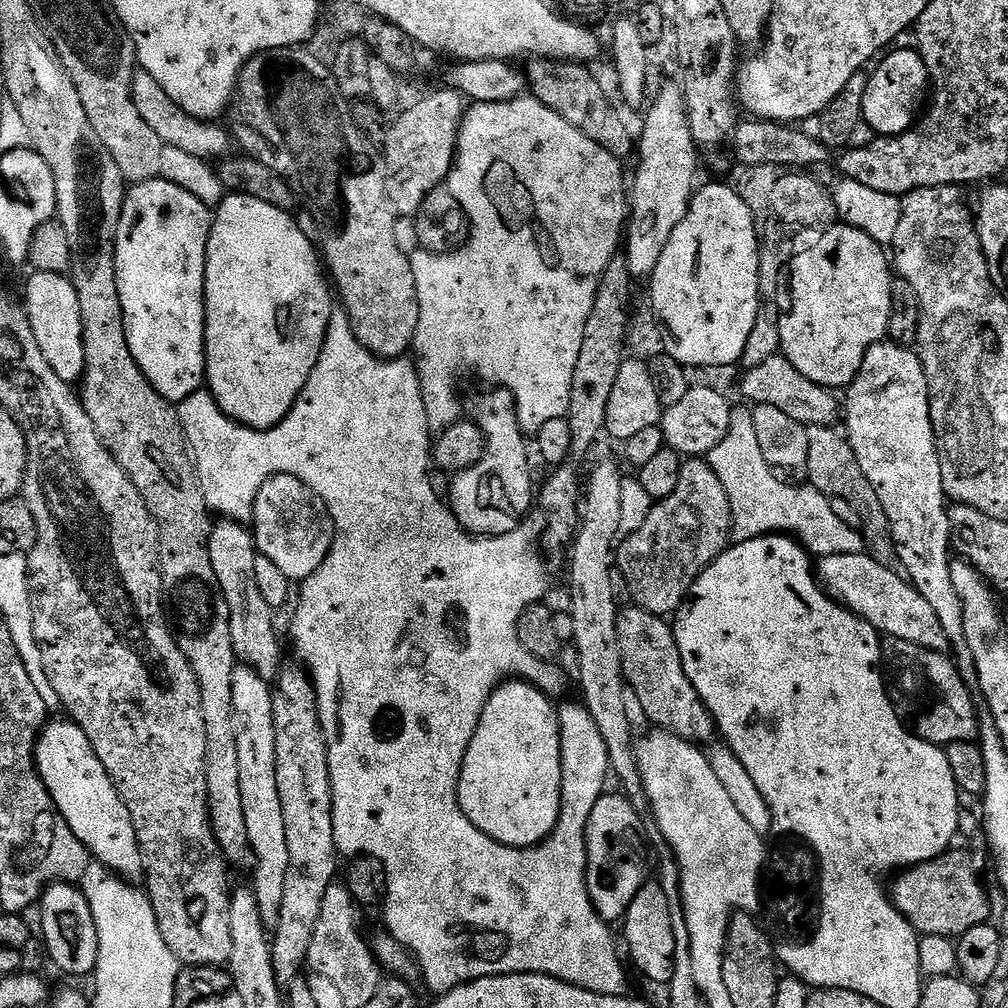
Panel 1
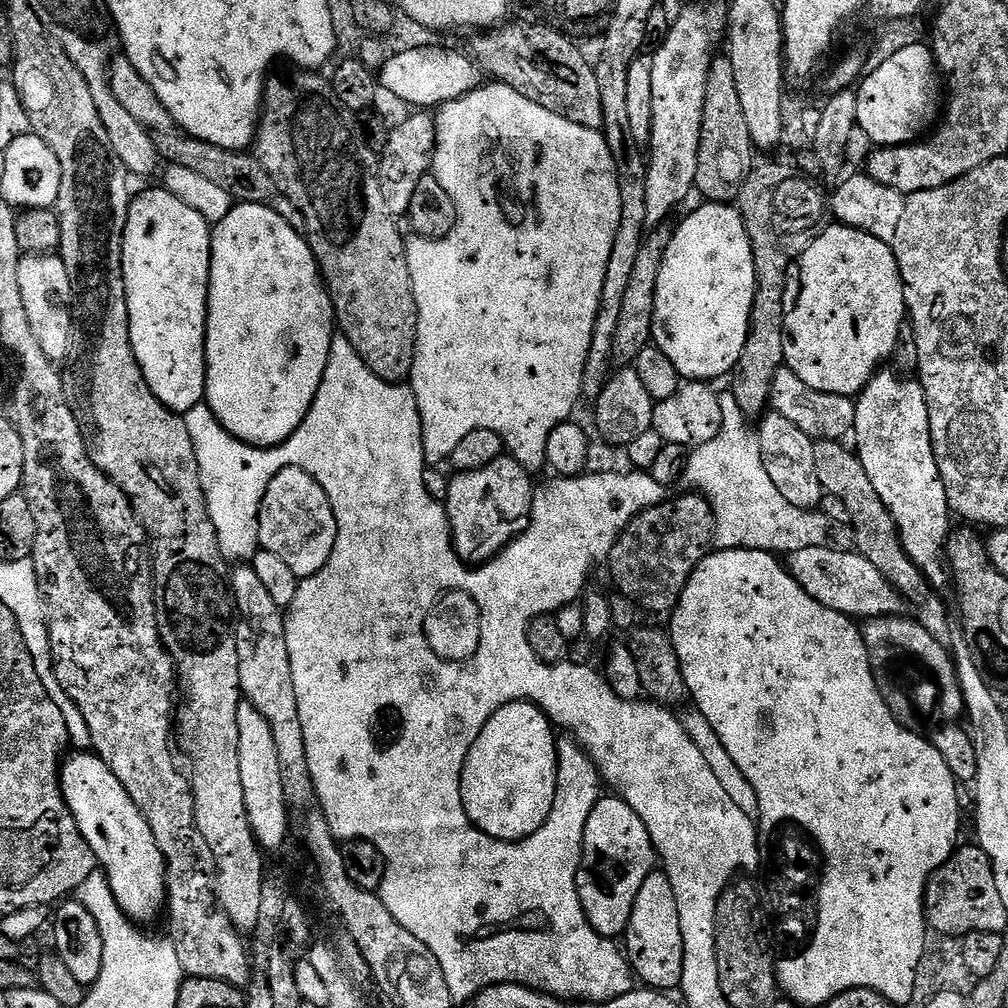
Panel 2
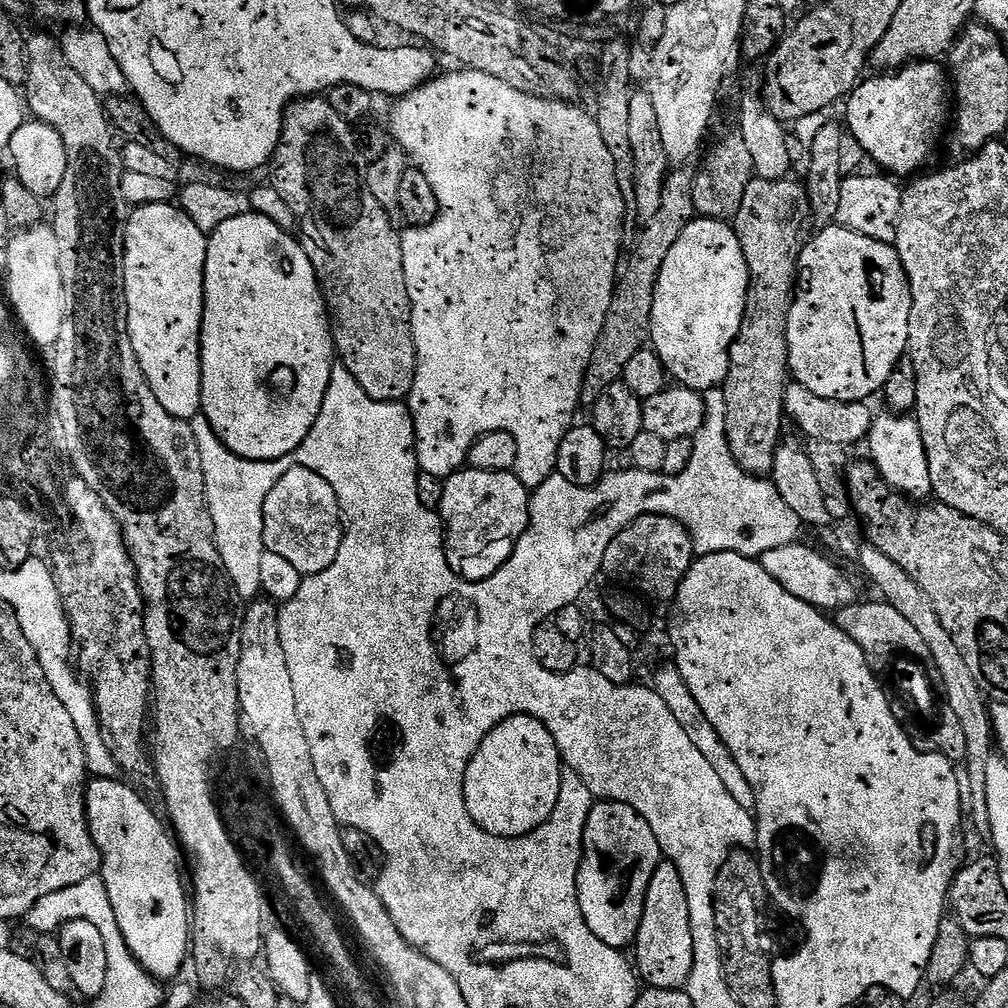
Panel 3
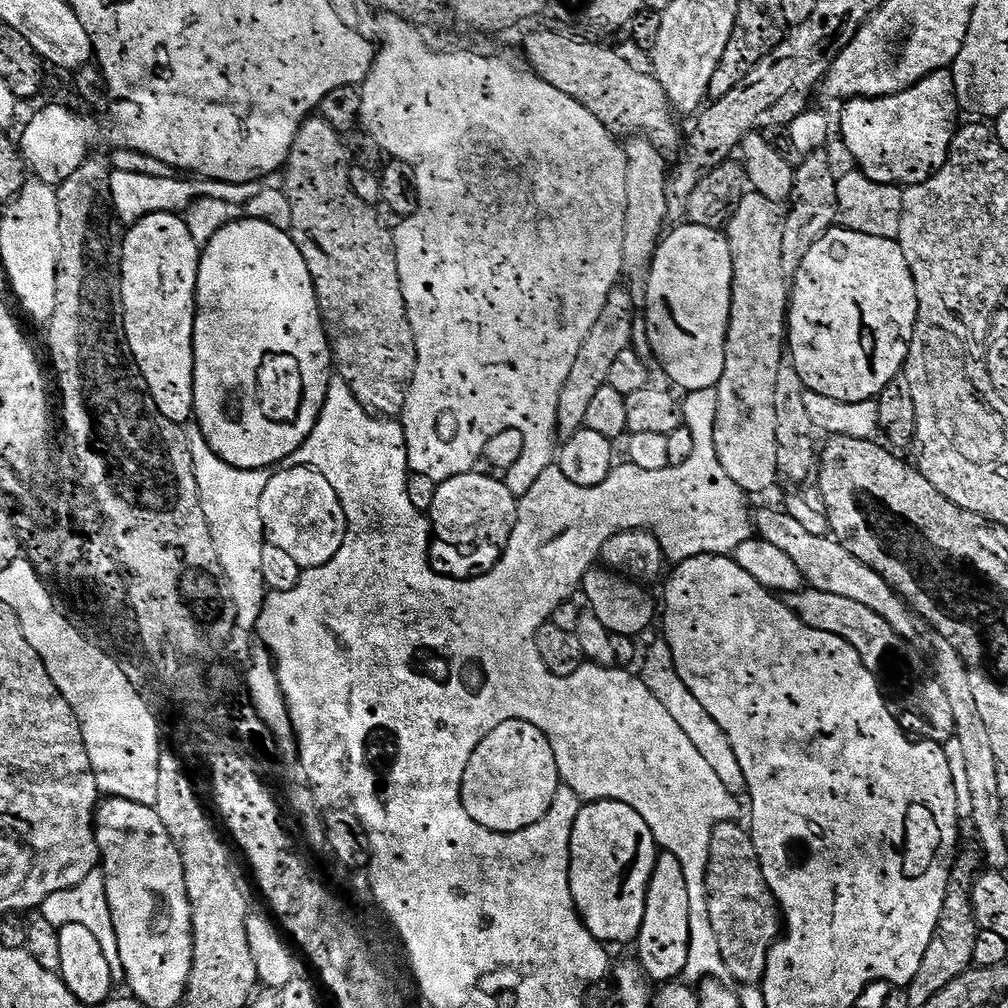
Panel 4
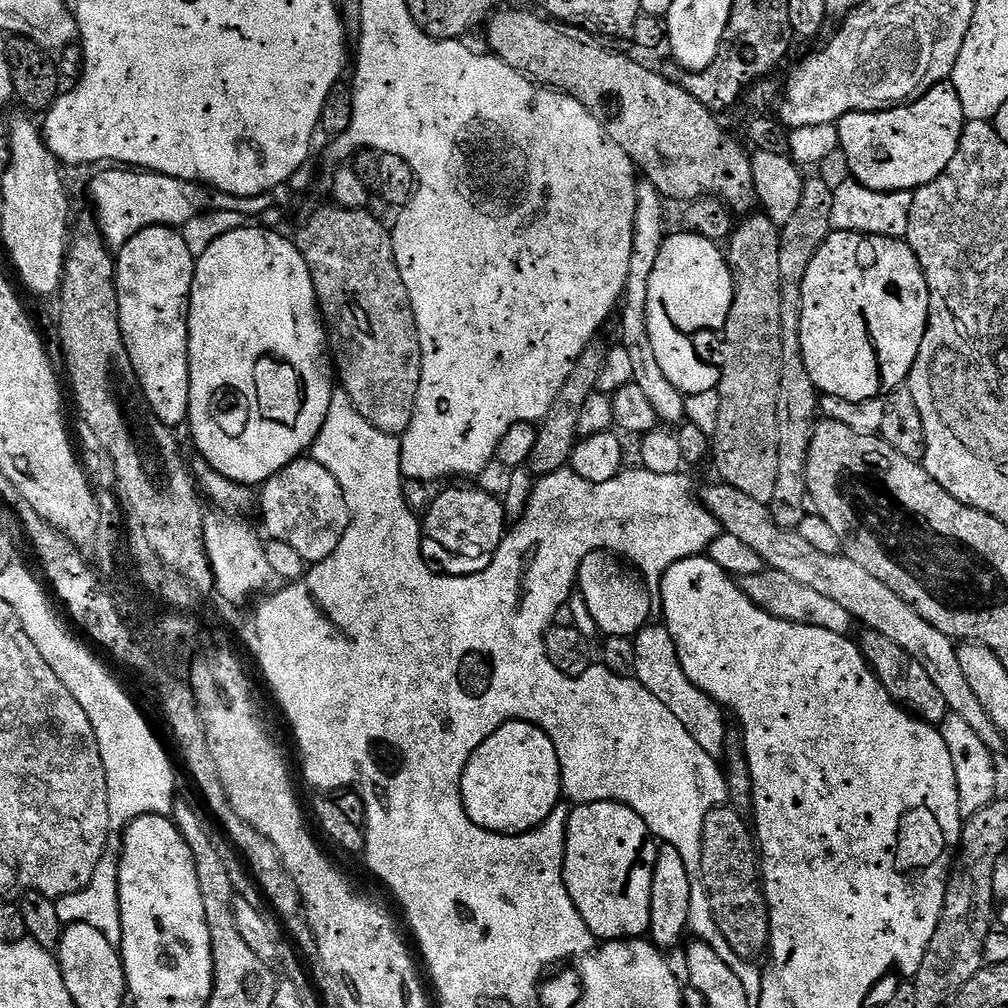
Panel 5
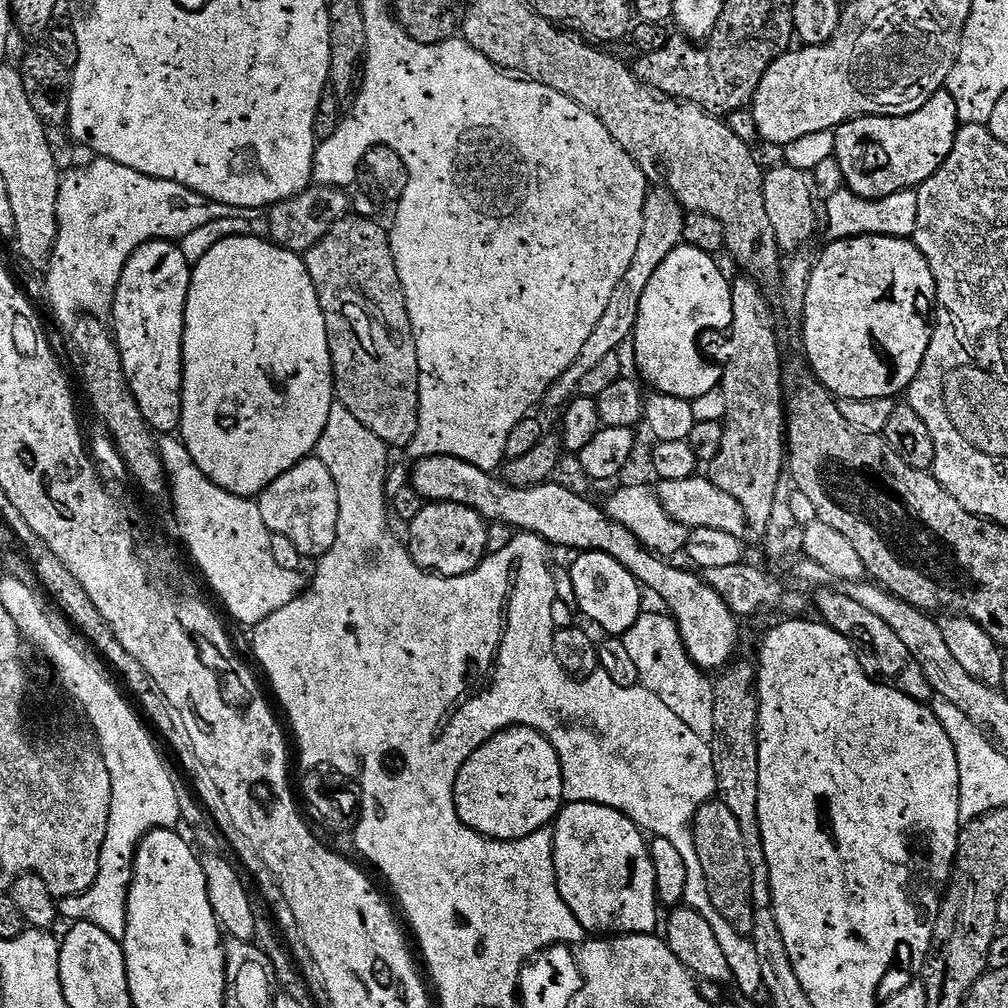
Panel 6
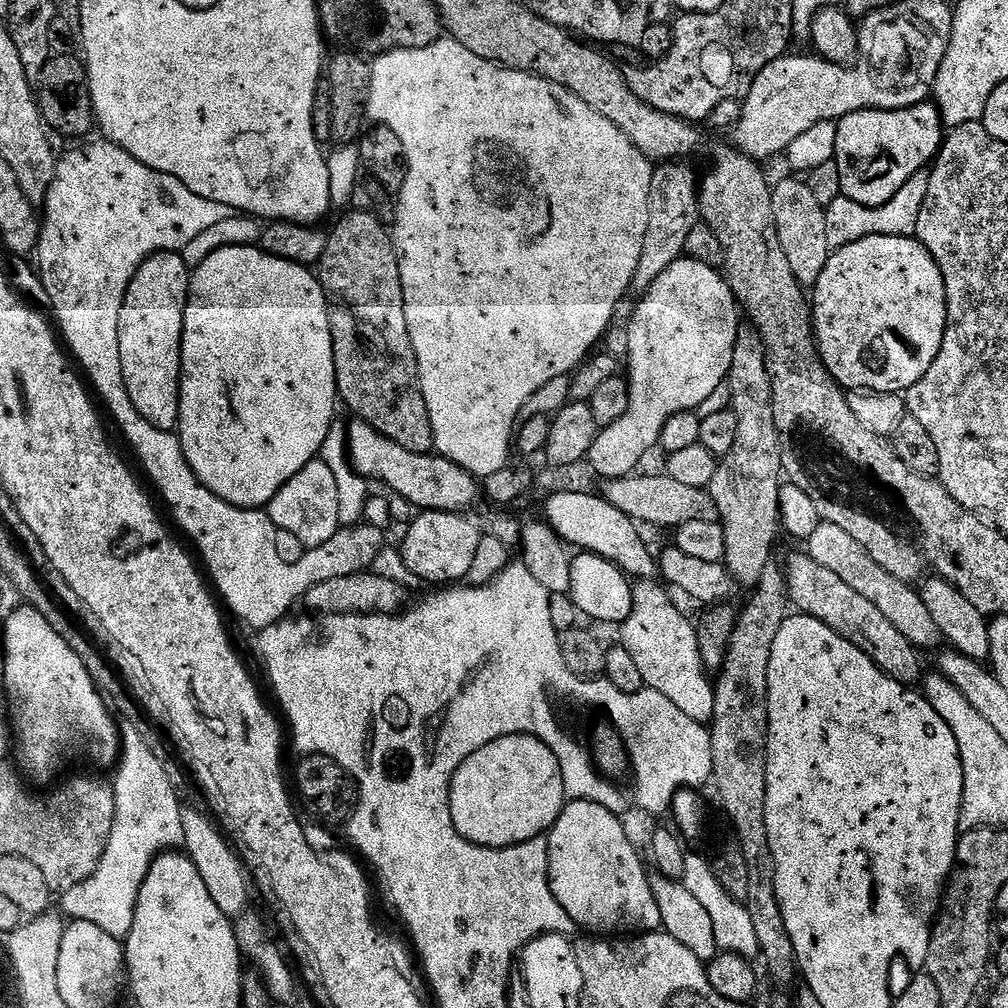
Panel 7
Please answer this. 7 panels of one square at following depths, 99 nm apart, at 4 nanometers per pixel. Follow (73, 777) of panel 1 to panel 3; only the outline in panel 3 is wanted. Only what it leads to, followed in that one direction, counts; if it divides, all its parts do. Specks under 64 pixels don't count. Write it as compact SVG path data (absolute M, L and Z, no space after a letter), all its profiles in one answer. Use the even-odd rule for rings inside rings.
M96 778L87 785L84 797L84 806L88 810L88 828L92 832L92 841L98 849L99 859L102 861L102 875L106 894L110 894L110 906L114 906L114 918L118 922L118 930L122 930L122 938L126 938L126 946L130 946L132 956L151 975L160 982L171 982L180 973L180 967L190 956L190 900L186 895L186 884L180 881L180 868L176 865L177 845L170 835L169 829L160 825L160 820L156 817L156 812L131 788L128 784L123 784L120 778Z

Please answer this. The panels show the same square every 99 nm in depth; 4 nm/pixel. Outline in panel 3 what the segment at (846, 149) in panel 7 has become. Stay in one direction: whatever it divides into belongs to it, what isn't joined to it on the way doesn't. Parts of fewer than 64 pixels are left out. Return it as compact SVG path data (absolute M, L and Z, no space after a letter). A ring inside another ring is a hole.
M936 60L909 62L899 70L876 74L873 80L867 80L857 84L847 97L847 131L858 140L865 157L871 162L873 160L874 163L881 164L885 168L881 168L885 173L896 178L908 175L911 177L919 173L919 168L931 158L932 151L939 142L940 135L944 132L944 123L947 120L949 123L950 120L950 76L945 65Z

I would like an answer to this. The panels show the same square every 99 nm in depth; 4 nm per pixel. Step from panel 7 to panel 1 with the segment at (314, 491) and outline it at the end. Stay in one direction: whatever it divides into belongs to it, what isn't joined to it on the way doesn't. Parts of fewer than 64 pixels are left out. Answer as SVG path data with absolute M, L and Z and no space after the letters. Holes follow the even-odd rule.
M275 475L270 477L258 490L258 498L252 507L250 521L254 533L256 551L261 556L270 558L282 574L293 582L303 582L322 566L322 562L330 554L330 546L334 542L336 527L330 518L330 510L326 510L326 502L293 476Z

